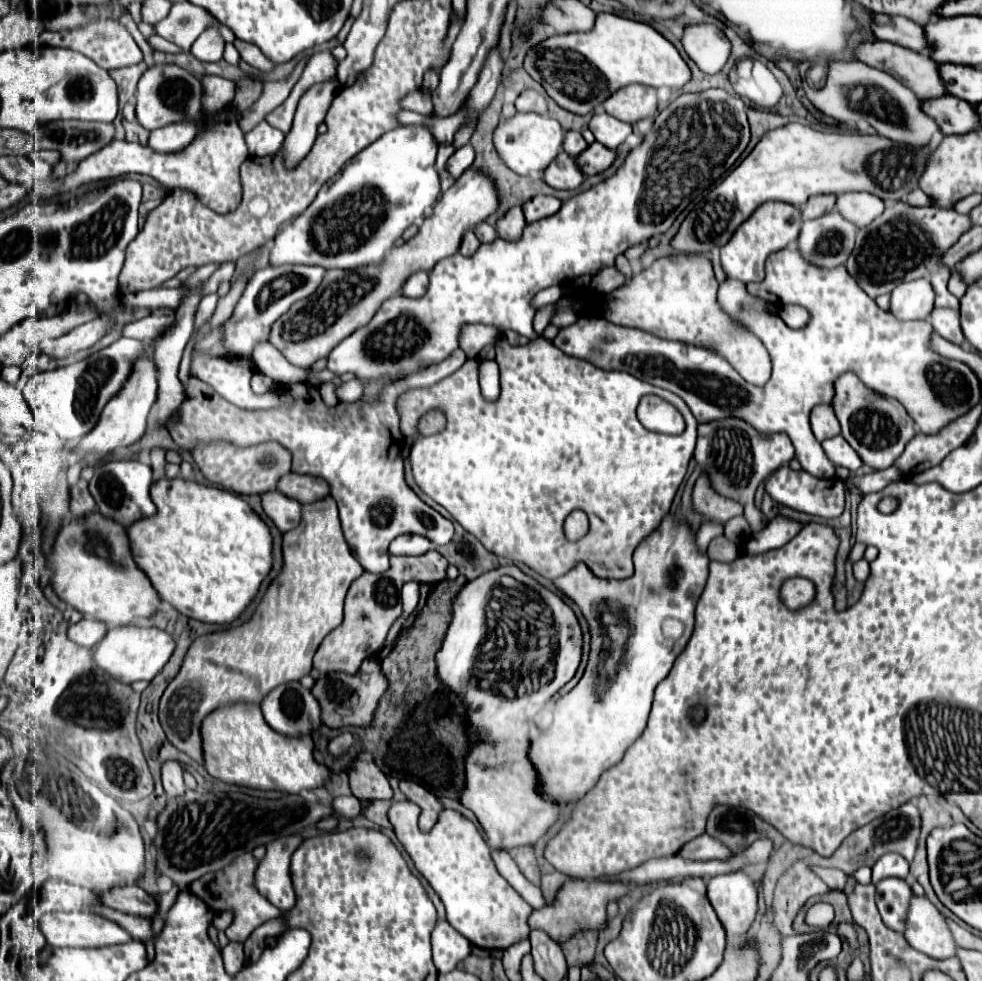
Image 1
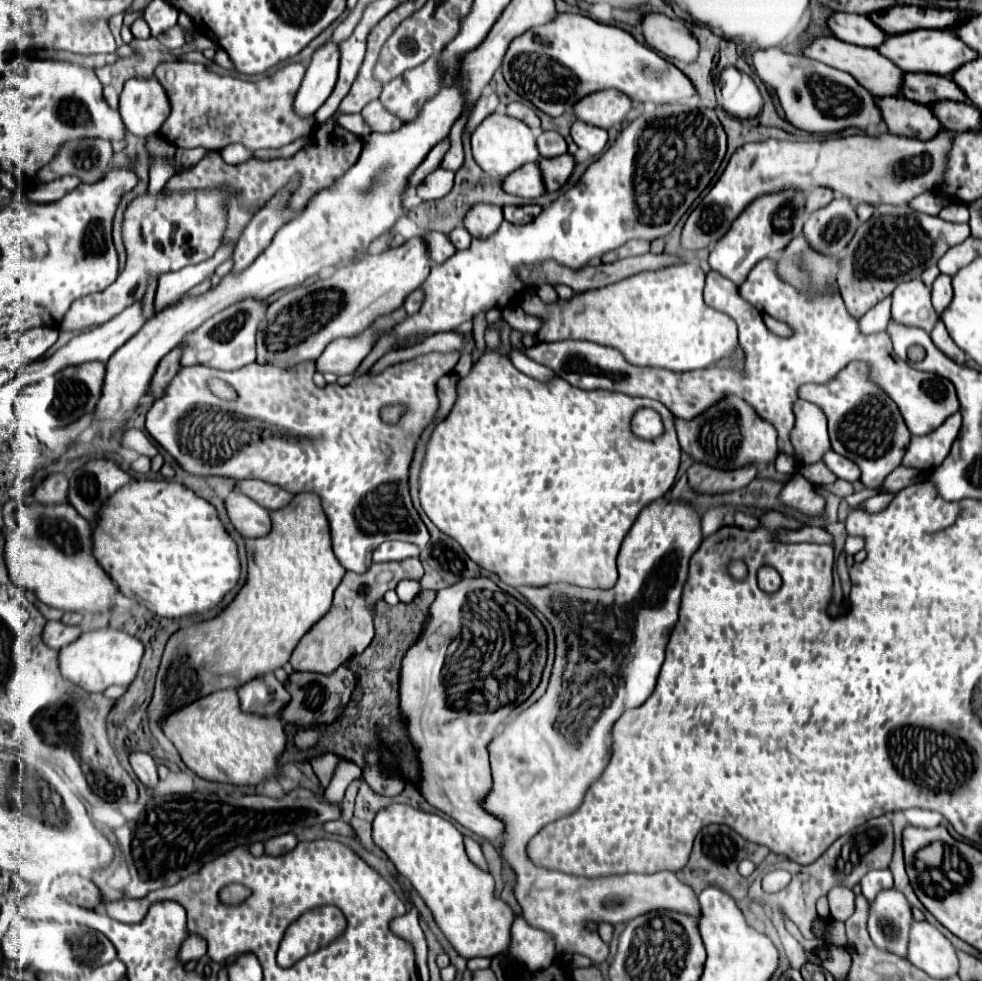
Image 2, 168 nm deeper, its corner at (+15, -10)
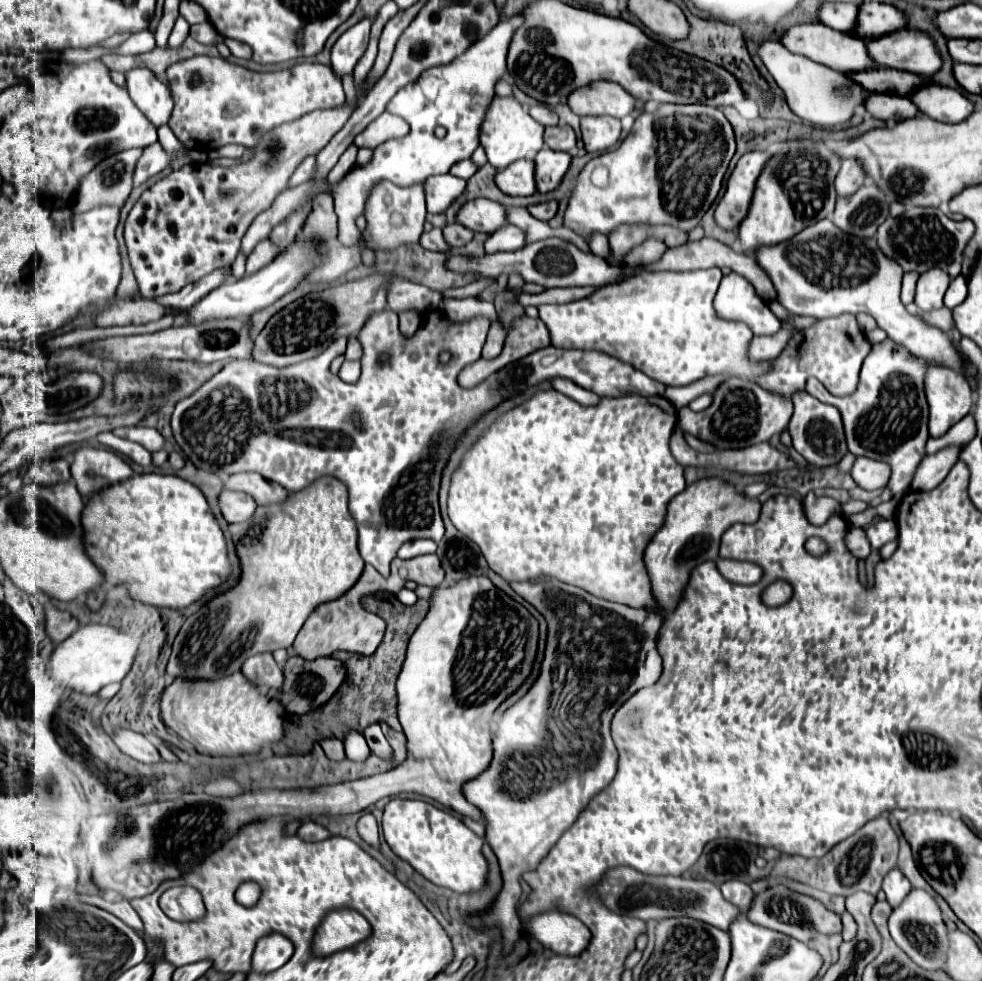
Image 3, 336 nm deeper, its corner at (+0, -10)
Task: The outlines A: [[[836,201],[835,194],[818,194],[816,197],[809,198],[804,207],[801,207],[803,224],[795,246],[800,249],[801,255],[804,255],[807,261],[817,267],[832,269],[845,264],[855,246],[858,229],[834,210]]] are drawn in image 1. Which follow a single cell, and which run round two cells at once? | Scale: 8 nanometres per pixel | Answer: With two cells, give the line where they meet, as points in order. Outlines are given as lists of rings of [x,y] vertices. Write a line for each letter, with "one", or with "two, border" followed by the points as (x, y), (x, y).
A: two, border (834, 210), (818, 217), (803, 221)

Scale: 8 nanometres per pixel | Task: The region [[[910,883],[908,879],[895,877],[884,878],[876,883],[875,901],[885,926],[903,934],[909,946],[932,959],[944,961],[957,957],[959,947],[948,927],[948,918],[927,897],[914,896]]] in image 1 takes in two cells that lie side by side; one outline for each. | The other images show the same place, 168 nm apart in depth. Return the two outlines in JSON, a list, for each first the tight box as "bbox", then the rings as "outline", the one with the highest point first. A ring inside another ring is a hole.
[{"bbox":[875,878,913,934],"outline":[[[884,878],[876,883],[875,901],[887,928],[903,934],[907,921],[909,901],[913,894],[910,880]]]},{"bbox":[903,895,959,961],"outline":[[[913,895],[903,936],[909,946],[932,959],[944,961],[957,957],[959,947],[947,919],[927,897]]]}]

